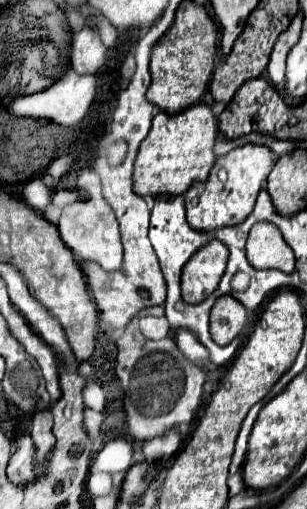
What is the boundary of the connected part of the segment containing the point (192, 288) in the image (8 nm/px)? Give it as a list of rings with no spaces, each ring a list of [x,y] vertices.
[[[211,240],[199,248],[189,262],[183,266],[181,274],[181,296],[189,304],[203,302],[215,292],[225,268],[227,268],[229,248],[221,240]]]

